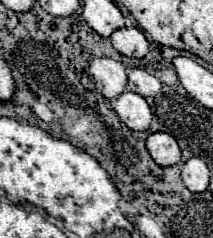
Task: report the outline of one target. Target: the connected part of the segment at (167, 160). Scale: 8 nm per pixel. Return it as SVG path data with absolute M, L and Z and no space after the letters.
M149 133L147 137L147 151L151 153L153 161L161 167L169 167L179 163L181 149L177 145L177 139L169 133Z

